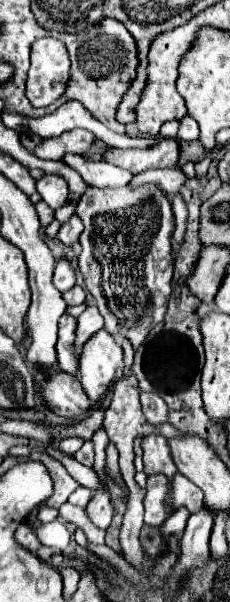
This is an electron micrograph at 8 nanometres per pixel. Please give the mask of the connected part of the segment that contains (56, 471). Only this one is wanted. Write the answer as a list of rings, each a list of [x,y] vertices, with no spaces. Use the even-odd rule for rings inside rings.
[[[32,449],[30,455],[28,455],[28,459],[40,461],[40,463],[44,463],[44,465],[48,467],[50,477],[52,477],[52,481],[54,481],[54,495],[46,501],[46,505],[58,509],[58,507],[60,507],[62,503],[66,503],[66,499],[78,489],[76,479],[72,479],[72,477],[66,473],[66,469],[64,469],[64,465],[62,465],[60,461],[56,461],[54,457],[50,457],[50,455],[44,453],[44,451]]]

